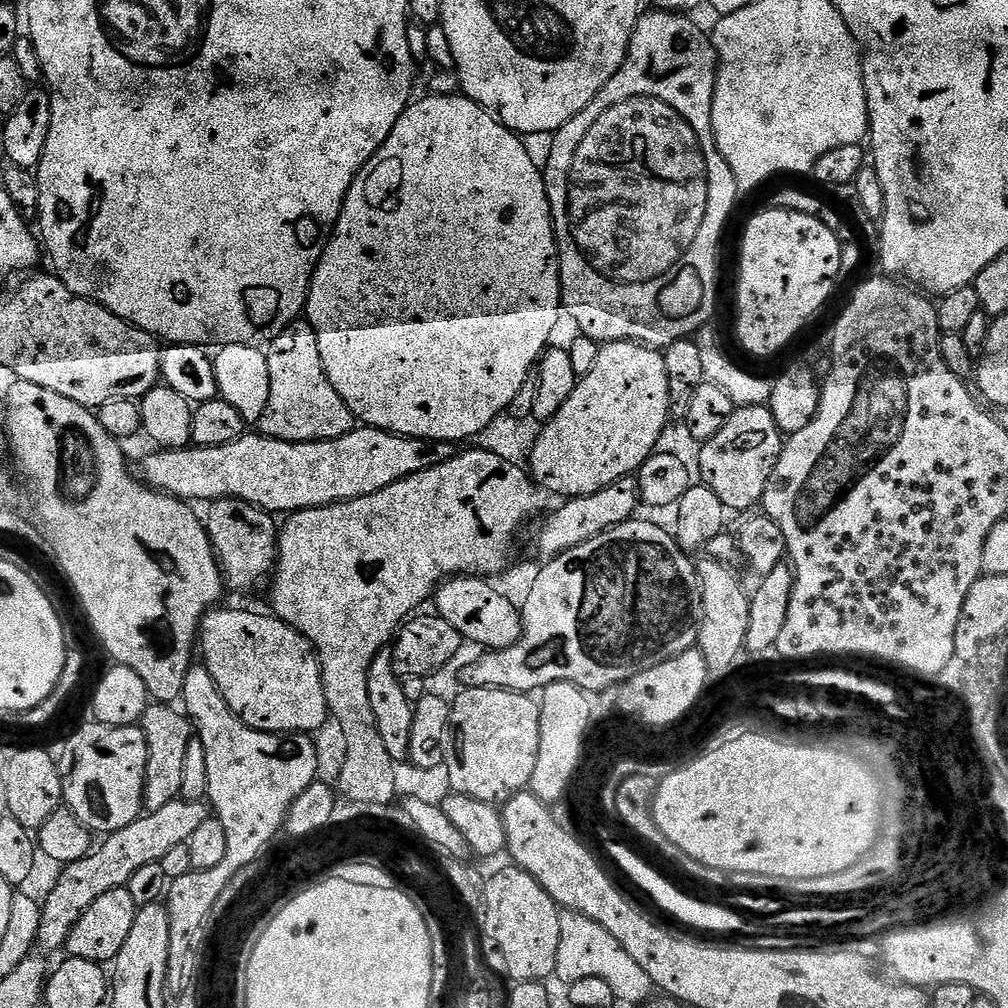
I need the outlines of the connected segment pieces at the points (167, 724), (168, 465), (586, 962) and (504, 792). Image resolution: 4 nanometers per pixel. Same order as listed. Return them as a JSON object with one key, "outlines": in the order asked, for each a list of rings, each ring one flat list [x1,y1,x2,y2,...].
{"outlines":[[[159,702,149,703,142,714,139,725,146,734,148,761,146,762,146,782,144,783,144,812,157,812,162,806,180,799,182,773,186,749,194,739,192,721,179,707]],[[357,426,350,434,342,434,342,438,297,444,275,440,263,434,255,435,245,434,226,446,189,446,153,451,153,456,144,460,143,483,185,502,211,502,231,498,245,500,273,514,291,514,301,512,303,508,325,508,328,504,366,498,394,482,404,480,422,470,430,470,430,466,446,462,454,454,453,445,447,440,416,440,412,436,395,436,393,432,383,432,367,426]],[[571,910,560,913,560,925,558,926,558,962,554,973,555,979,560,979,564,986,578,982,582,978,602,978,602,982,610,985,614,990,617,1001,622,1005,643,1005,644,1001,653,999,654,985,650,974,618,946,618,938,610,934,598,922,586,918,582,914]],[[464,688,452,706,452,744,454,751,446,764,452,792,461,792,470,798,478,798,487,804,499,805,532,783,534,766,538,762,538,738,540,737,540,710,537,701,523,692,508,692,504,688]]]}

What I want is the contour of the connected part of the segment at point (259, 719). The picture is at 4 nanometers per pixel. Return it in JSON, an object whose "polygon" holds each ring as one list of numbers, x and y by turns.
{"polygon":[[217,606,205,614,198,648,204,651,203,667,226,698,226,706,259,732,316,734,330,720,316,648,275,614,263,616,224,607]]}

